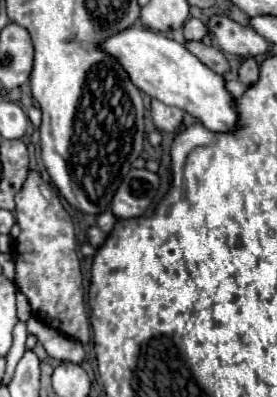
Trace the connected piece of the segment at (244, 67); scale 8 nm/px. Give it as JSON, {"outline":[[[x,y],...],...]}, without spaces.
{"outline":[[[247,58],[241,64],[241,68],[239,68],[239,80],[243,84],[247,84],[247,86],[251,86],[251,84],[255,84],[259,80],[259,64],[257,64],[255,58]]]}

